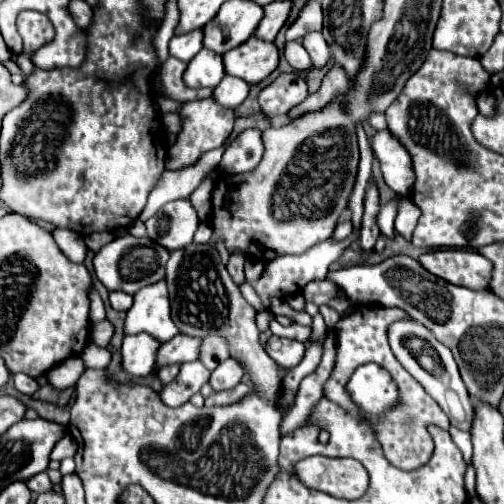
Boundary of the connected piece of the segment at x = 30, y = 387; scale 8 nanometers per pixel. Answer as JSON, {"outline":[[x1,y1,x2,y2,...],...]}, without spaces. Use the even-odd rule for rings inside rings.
{"outline":[[16,373,12,379,14,379,14,387,24,395,34,395,36,389,38,389,38,383,24,373]]}

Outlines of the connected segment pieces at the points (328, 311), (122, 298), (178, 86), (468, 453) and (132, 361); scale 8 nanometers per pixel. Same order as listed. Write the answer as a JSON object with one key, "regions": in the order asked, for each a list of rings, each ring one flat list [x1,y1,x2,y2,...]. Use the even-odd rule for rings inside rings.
{"regions":[[[327,305,320,306,319,312,322,314,326,327,328,329,333,329,337,321,341,318,334,309,330,308]],[[114,291,110,293,110,305,116,309,116,311,128,311,132,307,134,299,132,295,126,295,124,291]],[[170,57,164,67,160,67,160,81,162,81,162,95,176,99,176,101,192,101,192,99,204,99,210,97,212,89,192,89,184,83,182,73,186,71,186,63,178,61,176,57]],[[450,425,448,431,450,431,450,435,452,435,452,441,454,441,454,443,458,445,458,449,462,451,466,463,470,463,470,461,472,461,472,441,470,441,470,433,468,433,468,431,462,431,462,429,454,427,454,425]],[[146,333,138,335,126,335,122,345,122,357,124,357,124,369,130,375,150,375,154,371,154,359,158,353,158,339]]]}

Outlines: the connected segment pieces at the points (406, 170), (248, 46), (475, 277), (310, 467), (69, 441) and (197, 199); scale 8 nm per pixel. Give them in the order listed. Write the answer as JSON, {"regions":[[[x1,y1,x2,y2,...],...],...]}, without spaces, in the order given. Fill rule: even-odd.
{"regions":[[[382,129,372,137,372,151,380,161,386,185,396,193,410,195,414,185,414,169,406,147,390,135,388,129]],[[254,35,246,43,242,43,242,47,236,47,234,51,222,57,224,57,224,67,228,75,240,77,246,83,254,85,266,79,278,67,280,53,274,43,258,39]],[[438,249,420,255,418,261,422,263,424,269,428,269,430,273,448,283,472,291,488,291,492,263,476,251]],[[314,455,294,465,294,475,310,489,342,499,358,499,368,489,368,473,350,458]],[[64,435,64,437,54,445,54,449,52,449,52,453,50,453,50,459,62,461,64,457,74,457,74,455,76,455,76,449,78,449,78,445,74,443,74,439,72,439,70,435]],[[202,182,189,197,201,222,208,221,212,210,211,191,212,185]]]}

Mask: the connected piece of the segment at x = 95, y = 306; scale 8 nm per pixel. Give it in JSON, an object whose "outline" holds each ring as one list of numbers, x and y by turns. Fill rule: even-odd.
{"outline":[[90,289,90,323,94,325,94,323,98,323,102,319,106,319,104,303,102,303,98,291,96,289]]}

